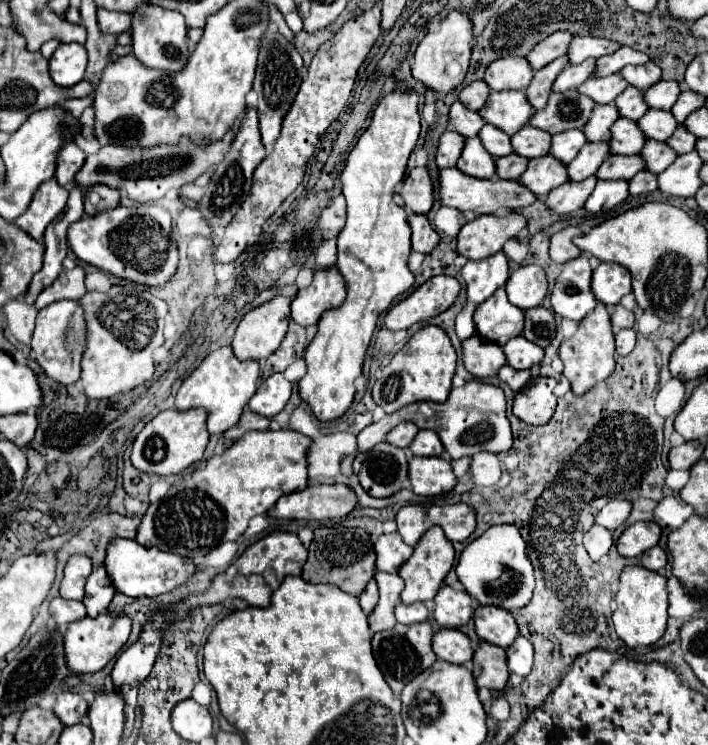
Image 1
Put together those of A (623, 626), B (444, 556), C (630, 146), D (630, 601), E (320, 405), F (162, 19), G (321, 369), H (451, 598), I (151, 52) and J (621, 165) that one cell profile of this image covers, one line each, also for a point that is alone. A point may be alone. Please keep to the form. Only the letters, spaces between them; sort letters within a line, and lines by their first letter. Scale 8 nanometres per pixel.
A D
B
C
E G
F I
H
J

